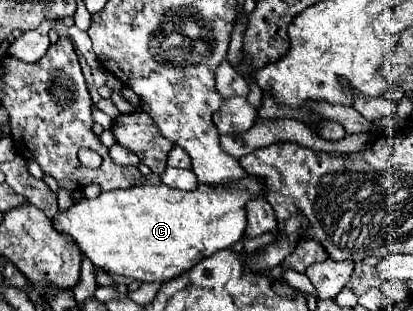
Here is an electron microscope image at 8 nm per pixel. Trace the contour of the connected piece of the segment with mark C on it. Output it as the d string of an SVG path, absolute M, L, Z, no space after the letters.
M247 178L247 186L235 186L235 190L211 190L209 186L199 186L193 192L183 192L169 188L165 184L151 186L131 186L123 190L101 192L97 198L81 198L65 212L57 212L53 216L53 226L59 234L67 234L75 240L85 258L91 260L95 268L103 268L109 274L127 276L139 282L167 282L189 268L193 268L203 258L211 254L235 246L247 224L247 216L243 214L243 202L251 198L251 194L263 196L263 186L255 182L255 178Z

